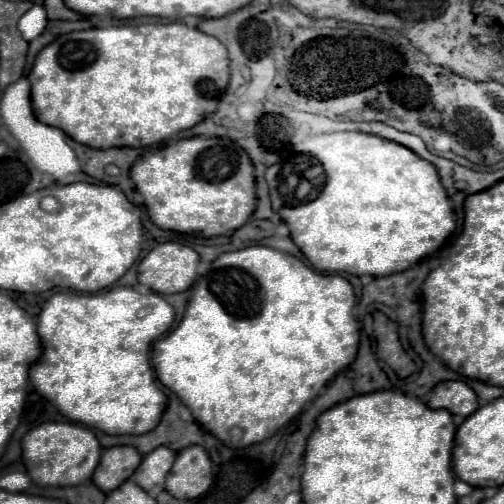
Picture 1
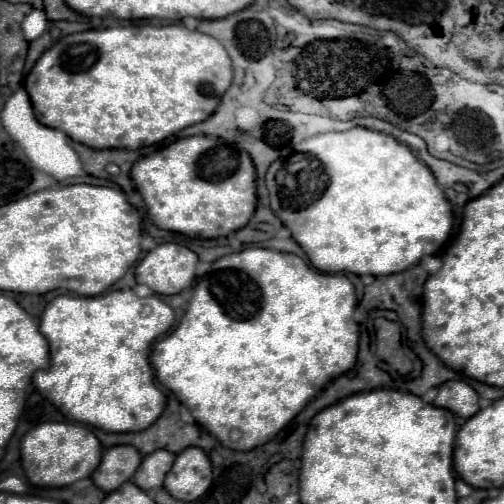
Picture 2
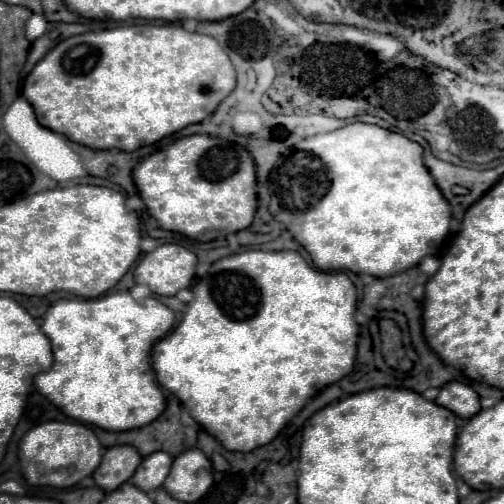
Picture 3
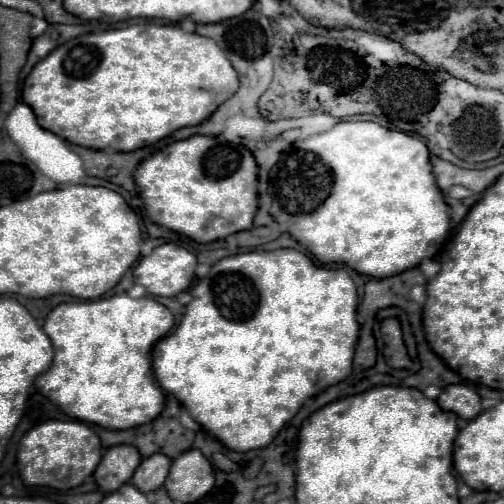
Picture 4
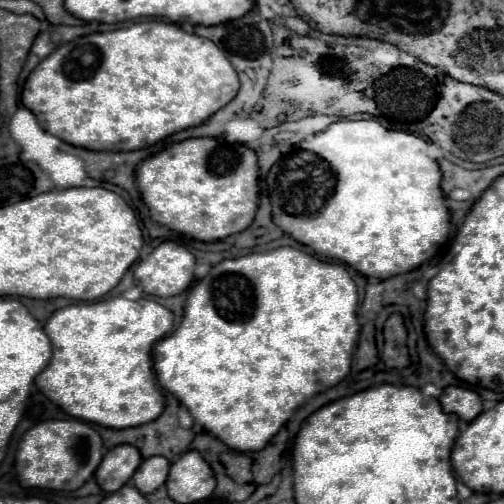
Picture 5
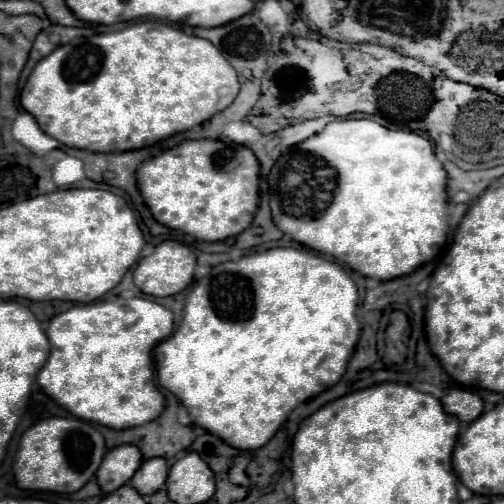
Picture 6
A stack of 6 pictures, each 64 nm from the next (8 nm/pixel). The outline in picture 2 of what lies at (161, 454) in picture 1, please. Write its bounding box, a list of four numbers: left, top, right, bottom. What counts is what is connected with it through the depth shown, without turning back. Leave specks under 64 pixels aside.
[132,450,176,490]

